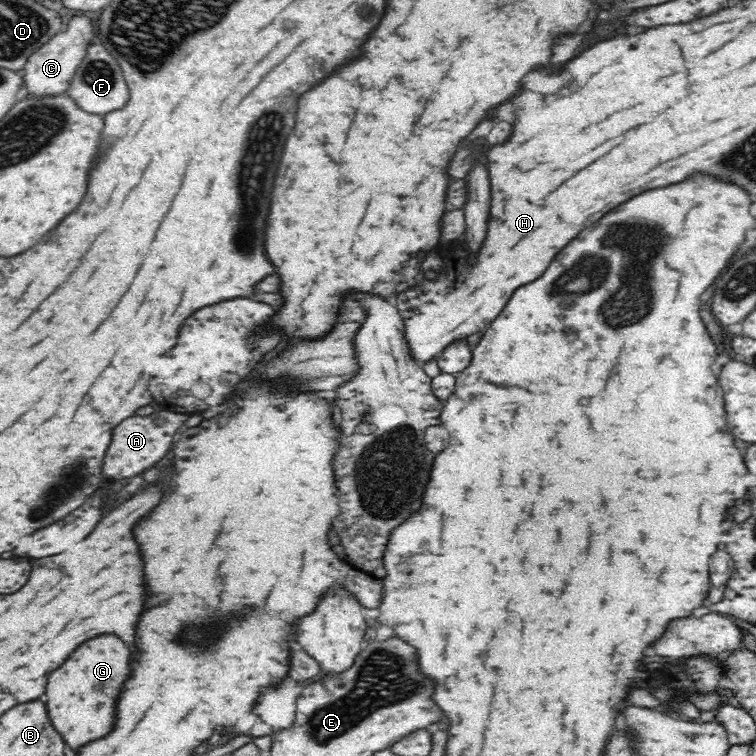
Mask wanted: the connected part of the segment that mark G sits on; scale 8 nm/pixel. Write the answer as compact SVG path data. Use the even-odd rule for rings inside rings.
M104 634L82 644L66 664L50 674L46 688L48 716L70 748L82 748L114 730L116 702L132 672L132 652L116 636Z

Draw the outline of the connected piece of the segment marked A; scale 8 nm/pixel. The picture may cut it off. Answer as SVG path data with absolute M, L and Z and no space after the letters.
M164 410L164 412L154 412L150 416L132 416L132 418L124 420L122 424L118 424L118 428L114 428L112 444L104 458L106 480L118 482L124 478L132 478L132 476L138 476L140 472L144 473L156 462L160 462L170 450L172 436L186 420L188 420L188 416L184 416L184 414L174 414L174 412Z

